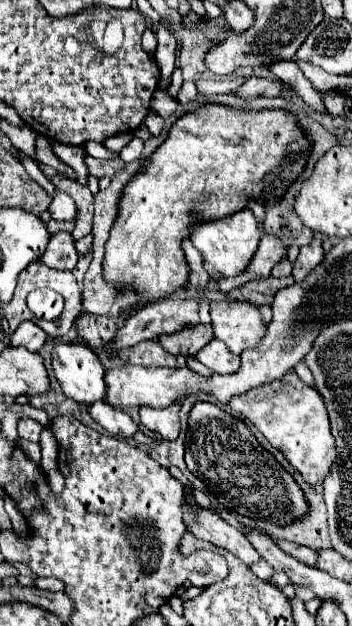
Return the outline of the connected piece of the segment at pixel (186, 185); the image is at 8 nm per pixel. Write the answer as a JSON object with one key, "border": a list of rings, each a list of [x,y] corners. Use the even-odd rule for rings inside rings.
{"border":[[[201,104],[195,112],[181,114],[171,126],[165,142],[143,162],[139,172],[125,184],[117,218],[111,226],[105,244],[103,276],[117,290],[133,290],[139,296],[139,306],[167,298],[189,284],[189,264],[183,252],[183,240],[189,238],[193,222],[209,222],[231,216],[249,206],[249,200],[259,204],[279,204],[283,194],[305,170],[311,154],[311,142],[303,134],[297,116],[281,108],[241,110],[223,104]]]}

